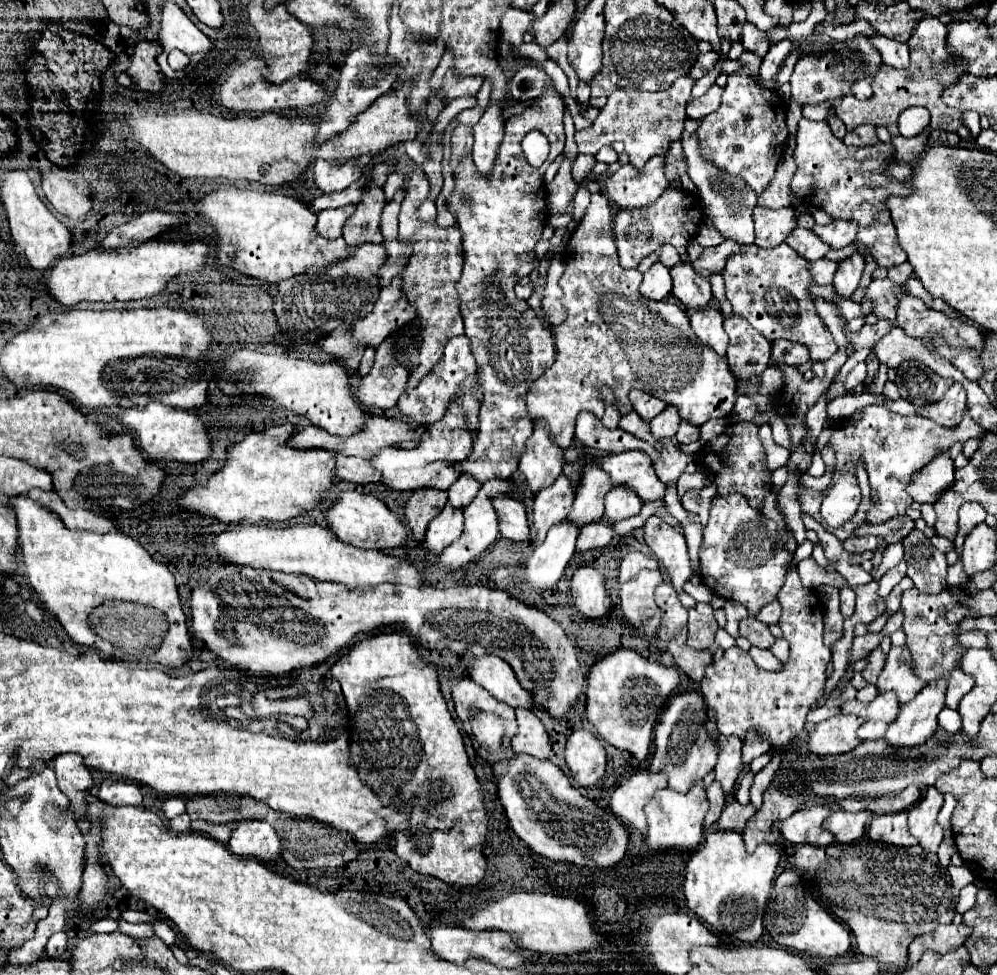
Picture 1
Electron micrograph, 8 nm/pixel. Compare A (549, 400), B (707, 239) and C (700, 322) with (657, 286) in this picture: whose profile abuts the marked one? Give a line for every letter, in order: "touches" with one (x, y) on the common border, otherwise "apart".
A: touches (643, 296)
B: apart
C: apart

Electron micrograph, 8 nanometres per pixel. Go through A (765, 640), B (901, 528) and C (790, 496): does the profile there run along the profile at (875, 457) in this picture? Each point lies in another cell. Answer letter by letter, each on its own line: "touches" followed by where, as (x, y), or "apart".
A: apart
B: touches (885, 520)
C: apart

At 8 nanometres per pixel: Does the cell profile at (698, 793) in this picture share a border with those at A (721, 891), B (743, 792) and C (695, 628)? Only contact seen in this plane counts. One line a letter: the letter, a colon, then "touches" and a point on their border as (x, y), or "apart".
A: touches (700, 843)
B: apart
C: apart

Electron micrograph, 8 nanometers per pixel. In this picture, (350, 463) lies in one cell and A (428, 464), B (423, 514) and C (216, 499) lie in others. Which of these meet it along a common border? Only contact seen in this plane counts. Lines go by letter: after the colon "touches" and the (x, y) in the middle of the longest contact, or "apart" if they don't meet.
A: touches (376, 471)
B: apart
C: touches (334, 467)

